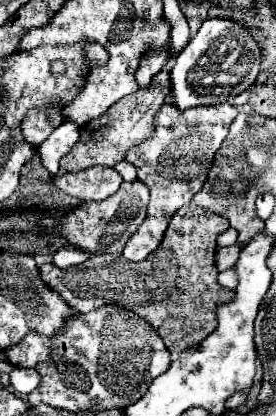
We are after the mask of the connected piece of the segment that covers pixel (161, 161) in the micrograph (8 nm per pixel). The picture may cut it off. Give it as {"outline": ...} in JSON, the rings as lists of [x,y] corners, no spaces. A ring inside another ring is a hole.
{"outline":[[[165,104],[155,116],[155,132],[147,140],[147,144],[139,144],[131,148],[125,156],[137,168],[137,178],[147,184],[151,190],[151,200],[147,208],[145,222],[137,228],[137,232],[127,240],[123,256],[131,262],[141,262],[151,254],[167,226],[171,216],[185,204],[193,200],[193,196],[203,188],[207,182],[207,174],[213,164],[213,156],[219,150],[221,142],[229,132],[229,124],[235,120],[237,108],[231,104],[217,104],[217,106],[201,106],[189,110],[177,110],[175,104]]]}

